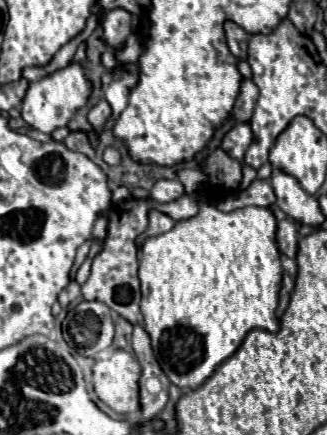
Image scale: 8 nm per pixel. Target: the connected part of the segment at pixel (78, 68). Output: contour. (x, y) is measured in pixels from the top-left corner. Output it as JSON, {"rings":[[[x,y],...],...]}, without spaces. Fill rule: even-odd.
{"rings":[[[71,62],[67,68],[57,70],[55,74],[49,74],[37,82],[29,82],[27,94],[21,102],[21,118],[35,130],[41,130],[45,134],[53,132],[55,128],[67,126],[67,122],[73,118],[73,114],[87,104],[93,84],[85,76],[85,64],[83,62]]]}

